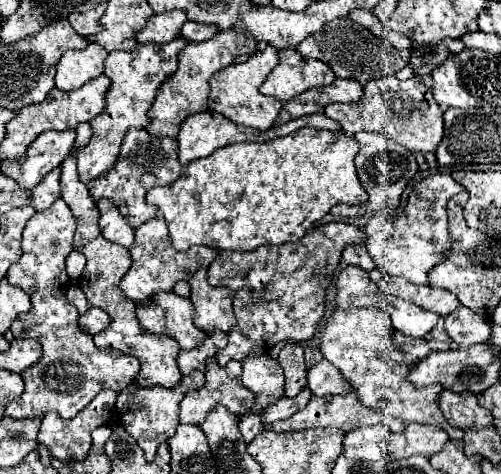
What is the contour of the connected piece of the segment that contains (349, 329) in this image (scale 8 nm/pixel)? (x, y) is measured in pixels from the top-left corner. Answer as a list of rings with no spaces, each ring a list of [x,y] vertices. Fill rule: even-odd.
[[[336,309],[334,315],[328,319],[324,333],[322,333],[322,355],[334,363],[336,369],[356,387],[358,399],[368,409],[382,411],[390,417],[400,417],[406,423],[422,423],[434,425],[444,429],[450,437],[462,439],[462,431],[448,425],[440,409],[436,407],[436,395],[440,393],[440,385],[430,387],[414,387],[406,381],[406,373],[410,363],[406,363],[404,353],[396,351],[392,345],[392,323],[388,315],[376,309],[352,309],[342,311]]]

